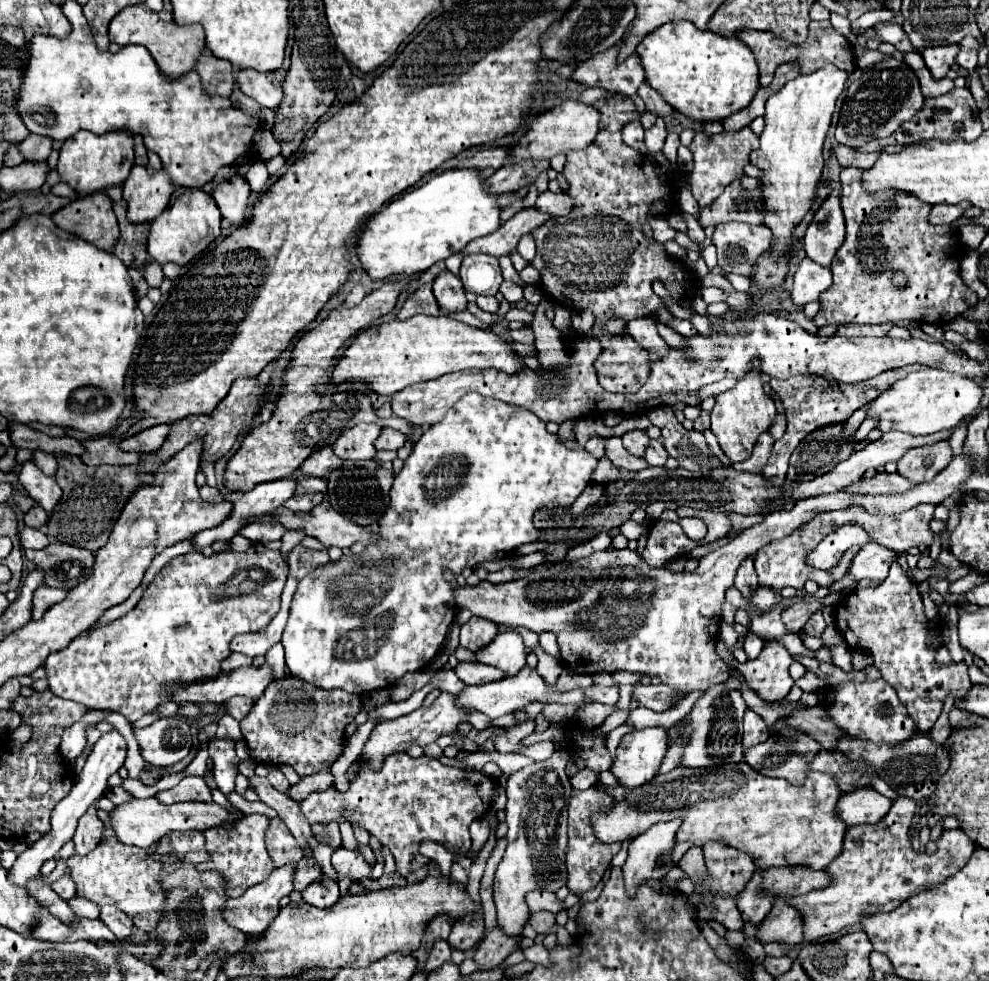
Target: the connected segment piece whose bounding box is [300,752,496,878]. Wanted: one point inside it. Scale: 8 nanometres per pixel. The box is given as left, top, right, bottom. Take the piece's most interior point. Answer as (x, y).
(409, 800)

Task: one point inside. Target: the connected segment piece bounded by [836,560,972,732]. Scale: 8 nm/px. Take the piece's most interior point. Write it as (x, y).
(888, 621)

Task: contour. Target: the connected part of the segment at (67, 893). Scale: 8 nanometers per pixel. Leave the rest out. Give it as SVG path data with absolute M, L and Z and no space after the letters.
M62 876L58 882L54 882L54 884L52 884L52 890L54 890L60 898L64 898L64 900L70 900L72 896L76 896L76 886L74 886L74 882L72 882L70 876Z

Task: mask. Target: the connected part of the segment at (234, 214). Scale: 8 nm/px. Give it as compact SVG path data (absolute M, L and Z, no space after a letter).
M236 174L228 182L220 184L214 190L212 198L218 202L222 218L226 218L230 224L240 226L250 218L250 206L248 206L250 186L240 174Z

